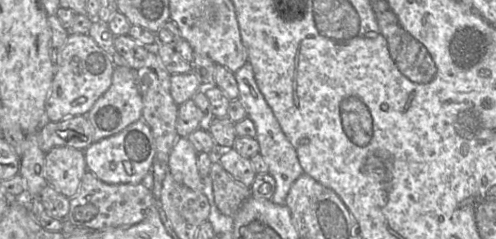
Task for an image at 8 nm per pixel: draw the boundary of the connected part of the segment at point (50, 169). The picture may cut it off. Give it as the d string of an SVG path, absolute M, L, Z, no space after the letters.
M58 146L45 154L45 177L48 186L71 199L87 172L84 150Z

